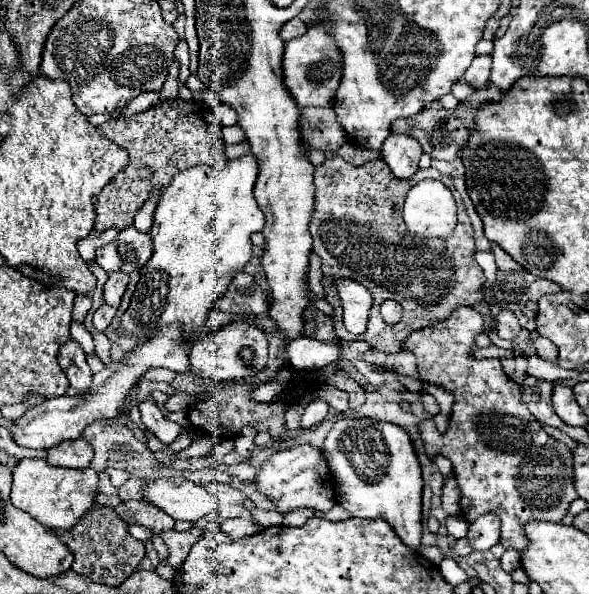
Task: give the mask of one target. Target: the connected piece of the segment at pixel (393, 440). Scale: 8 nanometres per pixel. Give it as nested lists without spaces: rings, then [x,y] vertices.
[[[341,418],[333,424],[331,432],[327,434],[323,454],[325,454],[325,460],[337,480],[339,504],[343,508],[347,508],[351,512],[351,516],[387,520],[395,528],[397,536],[409,548],[417,550],[421,544],[423,478],[421,478],[421,464],[417,460],[413,444],[411,444],[409,432],[397,424],[391,424],[391,422],[379,422],[379,420],[371,420],[371,418]]]

